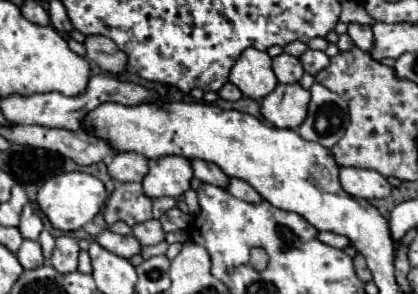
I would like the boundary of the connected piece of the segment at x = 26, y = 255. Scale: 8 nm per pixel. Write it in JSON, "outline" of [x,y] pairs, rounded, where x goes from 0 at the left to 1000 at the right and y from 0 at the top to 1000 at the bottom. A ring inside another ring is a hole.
{"outline":[[[60,813],[55,833],[45,840],[41,881],[55,901],[55,915],[84,915],[108,895],[103,861],[98,861],[98,833],[89,820],[69,820],[69,813]]]}

